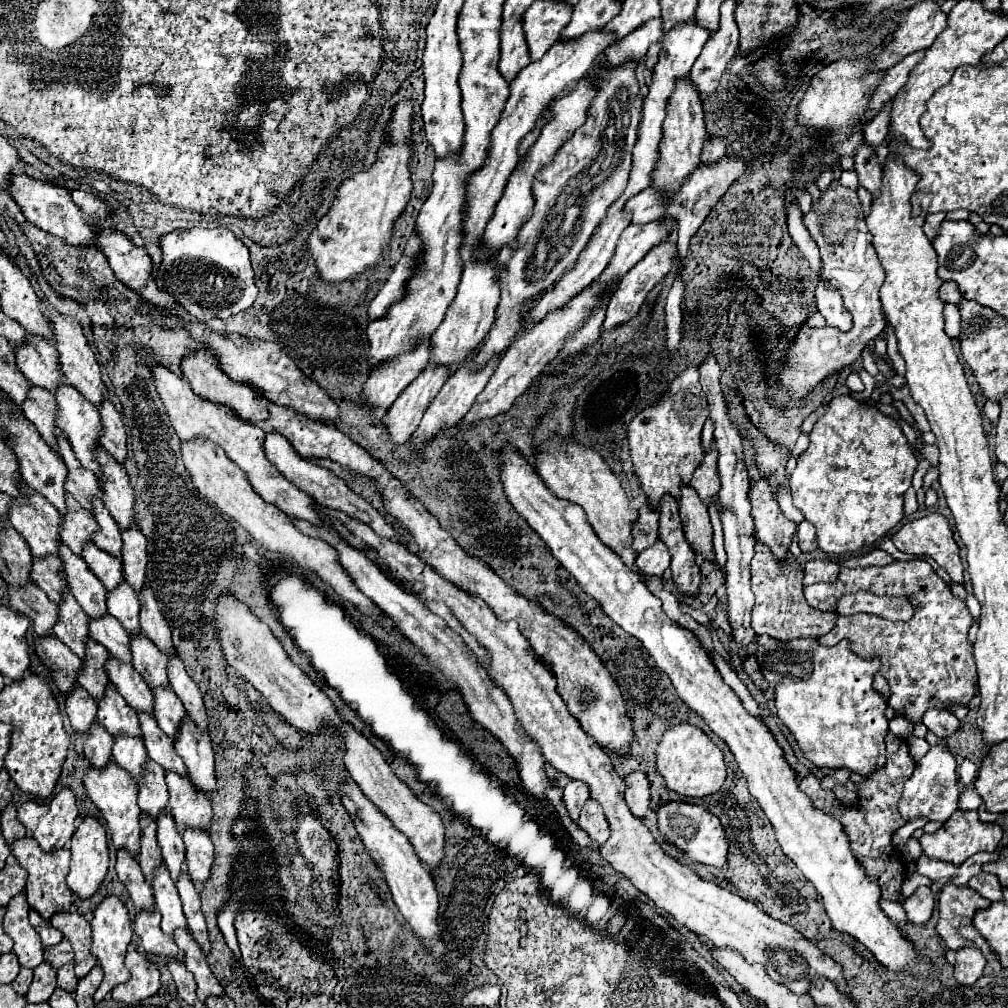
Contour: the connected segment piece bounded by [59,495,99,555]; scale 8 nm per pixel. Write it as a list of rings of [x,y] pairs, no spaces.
[[[67,495],[67,515],[61,525],[61,541],[75,553],[83,553],[83,545],[91,541],[91,537],[99,531],[99,523],[95,517],[83,509],[71,495]]]

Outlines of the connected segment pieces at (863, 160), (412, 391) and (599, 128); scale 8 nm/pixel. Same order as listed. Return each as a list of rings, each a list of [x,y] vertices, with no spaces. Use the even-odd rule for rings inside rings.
[[[863,145],[855,153],[855,171],[859,175],[859,185],[865,187],[875,201],[875,197],[879,197],[879,193],[881,193],[883,169],[881,169],[877,157],[871,153],[871,149],[867,145]]]
[[[427,363],[423,373],[419,373],[419,377],[415,377],[407,389],[403,389],[399,399],[395,399],[395,405],[391,405],[389,413],[383,417],[383,423],[387,425],[387,431],[395,445],[405,443],[417,429],[427,405],[431,399],[435,399],[443,383],[449,379],[449,373],[451,371],[445,365]]]
[[[627,63],[627,65],[621,65],[619,69],[609,69],[599,75],[599,93],[591,101],[591,107],[587,111],[587,121],[559,149],[553,163],[543,167],[537,173],[535,185],[533,185],[533,195],[535,195],[533,215],[521,227],[513,251],[509,251],[511,247],[503,247],[503,251],[499,253],[497,263],[503,265],[503,271],[499,273],[501,301],[495,311],[495,323],[489,329],[489,335],[479,349],[479,355],[477,355],[479,365],[489,361],[491,355],[503,353],[509,349],[509,345],[517,339],[519,323],[523,317],[521,303],[529,301],[531,297],[535,297],[537,293],[553,285],[567,269],[571,269],[571,265],[575,265],[579,253],[585,249],[593,231],[607,215],[607,209],[621,197],[623,189],[627,187],[627,173],[631,171],[631,147],[635,147],[635,137],[637,137],[637,127],[639,127],[639,117],[641,117],[641,107],[637,103],[639,85],[633,73],[635,65],[637,63]]]

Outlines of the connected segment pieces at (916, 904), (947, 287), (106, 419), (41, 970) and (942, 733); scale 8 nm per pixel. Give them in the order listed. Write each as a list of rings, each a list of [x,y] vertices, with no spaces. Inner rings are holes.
[[[919,887],[911,897],[905,897],[901,905],[911,923],[927,923],[935,909],[935,895],[929,887]]]
[[[945,281],[939,289],[939,297],[941,297],[941,301],[949,301],[949,303],[957,305],[959,299],[961,299],[961,293],[959,293],[959,287],[953,281]]]
[[[109,399],[103,401],[101,409],[101,423],[103,423],[103,435],[99,439],[99,443],[103,445],[103,449],[115,457],[115,461],[125,463],[127,459],[127,433],[125,433],[125,425],[121,421],[121,415],[117,413],[117,409],[113,407],[113,403]]]
[[[41,963],[39,967],[35,967],[35,977],[33,977],[33,983],[27,991],[27,1001],[29,1003],[45,1003],[55,987],[57,987],[57,981],[55,981],[55,975],[57,971],[49,965],[49,963]]]
[[[929,709],[929,711],[923,715],[923,725],[925,725],[931,733],[935,733],[937,737],[947,739],[947,737],[951,737],[951,735],[959,729],[961,721],[959,721],[953,713],[949,713],[949,711]]]

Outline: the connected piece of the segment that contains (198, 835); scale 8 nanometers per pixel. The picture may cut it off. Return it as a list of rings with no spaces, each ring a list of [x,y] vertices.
[[[187,829],[183,833],[183,843],[187,849],[187,853],[185,853],[187,875],[191,877],[193,883],[205,885],[211,875],[213,855],[215,855],[215,847],[213,847],[209,835],[205,831]]]

